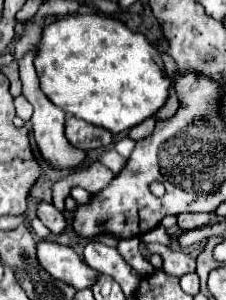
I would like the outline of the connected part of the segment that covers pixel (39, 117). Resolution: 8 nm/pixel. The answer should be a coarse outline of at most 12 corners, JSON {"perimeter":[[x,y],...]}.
{"perimeter":[[36,48],[20,60],[22,94],[34,106],[36,144],[54,168],[74,168],[84,152],[64,136],[66,114],[40,90]]}

